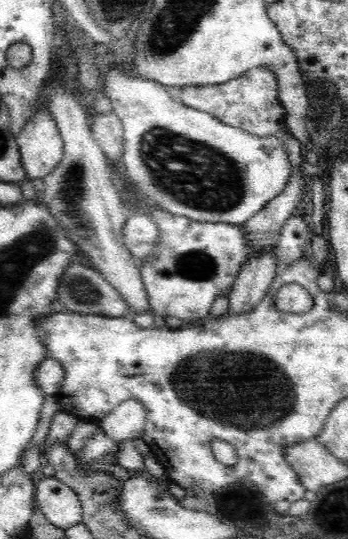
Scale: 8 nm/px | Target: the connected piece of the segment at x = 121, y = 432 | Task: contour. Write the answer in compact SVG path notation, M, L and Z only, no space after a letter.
M127 399L98 423L105 436L117 444L139 439L146 424L146 410L137 399Z

